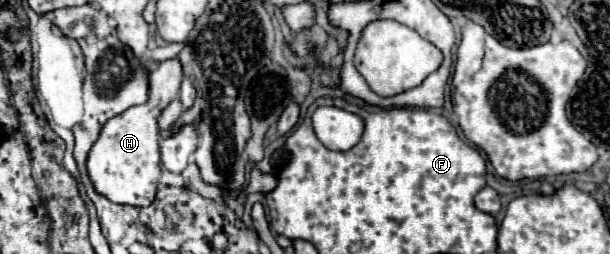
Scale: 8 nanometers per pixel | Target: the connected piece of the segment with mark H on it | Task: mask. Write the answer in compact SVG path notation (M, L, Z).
M178 59L162 61L154 71L150 71L150 99L140 109L126 109L124 113L110 119L98 141L88 155L88 173L96 191L114 203L148 207L154 201L156 185L162 173L160 167L160 127L158 117L164 107L168 107L182 83L182 65Z

